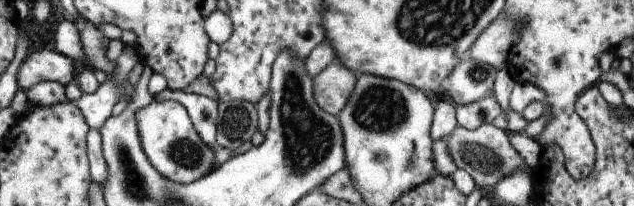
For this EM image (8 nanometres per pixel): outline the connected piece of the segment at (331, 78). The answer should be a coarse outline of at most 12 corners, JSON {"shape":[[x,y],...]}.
{"shape":[[332,61],[312,79],[316,103],[336,117],[358,77]]}

